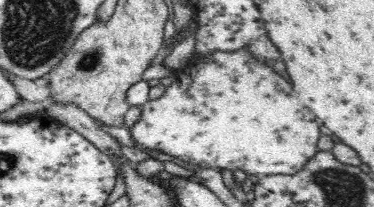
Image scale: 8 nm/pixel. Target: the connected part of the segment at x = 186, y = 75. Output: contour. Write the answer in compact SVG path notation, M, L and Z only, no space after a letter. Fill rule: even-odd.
M241 49L234 52L214 51L208 60L201 60L193 54L190 62L174 74L174 80L165 88L162 97L155 100L147 100L144 102L141 119L138 119L132 127L130 127L133 139L141 145L141 150L145 153L153 153L155 149L179 157L181 161L192 163L192 165L202 165L202 167L222 169L241 169L249 175L293 175L297 171L303 169L303 165L309 161L309 157L313 157L317 153L317 139L321 137L319 133L319 123L315 123L315 115L311 115L311 111L307 111L307 107L303 107L303 103L299 103L299 97L295 95L295 91L291 89L291 85L279 77L275 71L271 71L271 67L265 67L259 60L253 58L249 54L248 49Z

